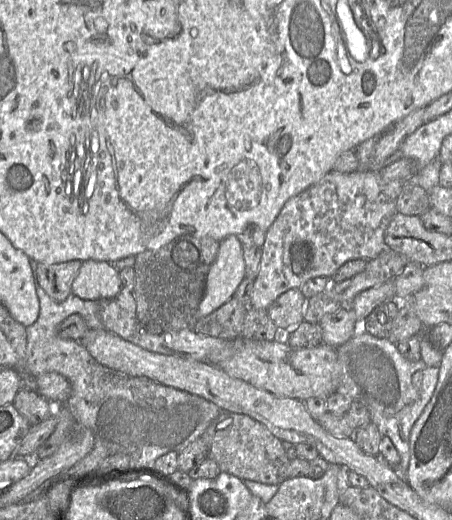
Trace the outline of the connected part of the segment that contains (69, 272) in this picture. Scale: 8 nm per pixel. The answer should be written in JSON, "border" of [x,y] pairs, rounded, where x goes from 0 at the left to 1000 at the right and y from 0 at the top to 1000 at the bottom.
{"border":[[[184,502],[82,508],[82,531],[91,552],[124,581],[139,581],[159,565],[159,546]]]}

